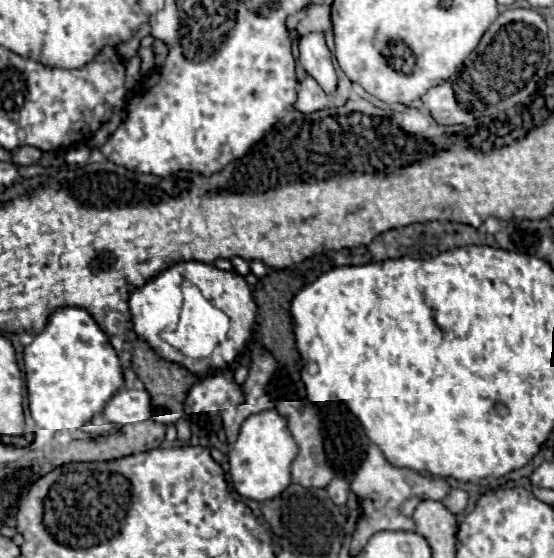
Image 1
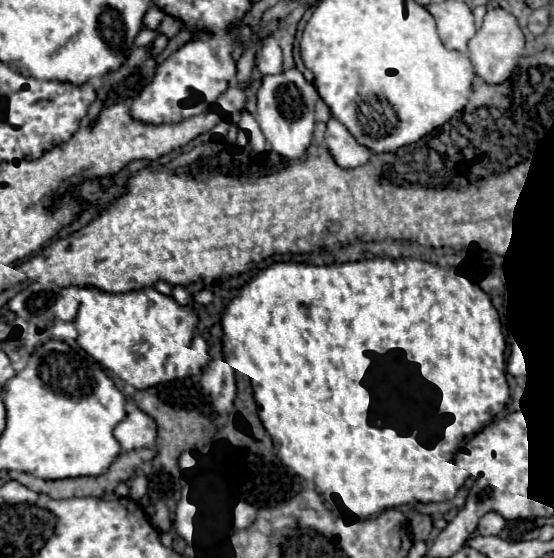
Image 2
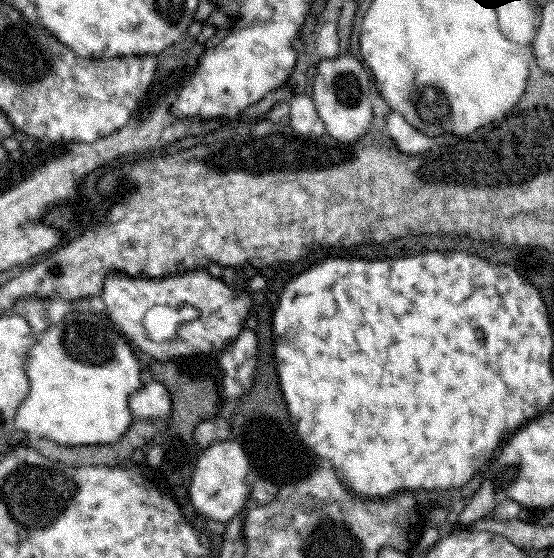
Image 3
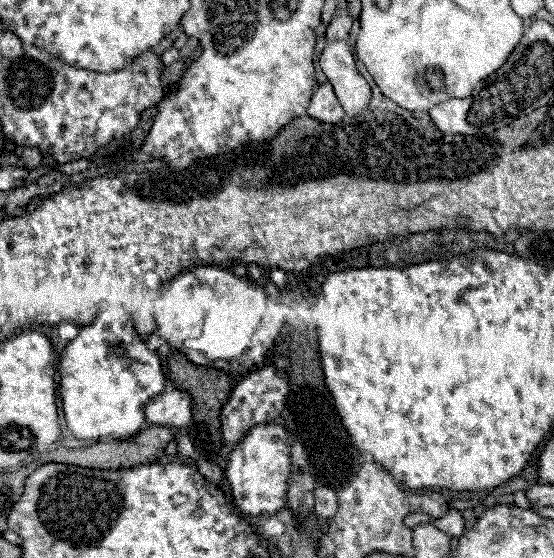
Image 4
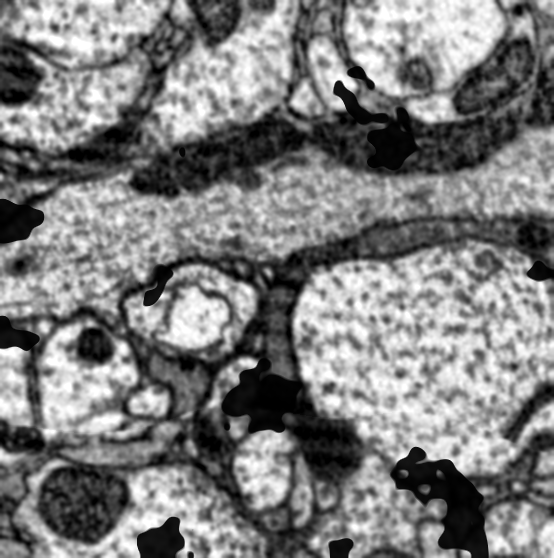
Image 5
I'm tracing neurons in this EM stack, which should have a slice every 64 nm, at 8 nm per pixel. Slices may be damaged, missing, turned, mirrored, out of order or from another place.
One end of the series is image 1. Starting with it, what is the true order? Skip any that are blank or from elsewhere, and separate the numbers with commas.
1, 4, 5, 3, 2

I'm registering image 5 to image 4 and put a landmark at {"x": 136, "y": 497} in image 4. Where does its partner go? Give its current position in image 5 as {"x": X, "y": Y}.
{"x": 138, "y": 493}

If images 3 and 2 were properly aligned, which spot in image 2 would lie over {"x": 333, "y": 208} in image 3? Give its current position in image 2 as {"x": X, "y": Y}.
{"x": 280, "y": 219}

